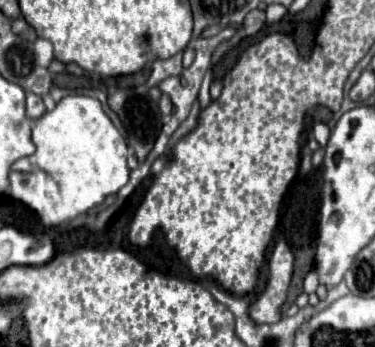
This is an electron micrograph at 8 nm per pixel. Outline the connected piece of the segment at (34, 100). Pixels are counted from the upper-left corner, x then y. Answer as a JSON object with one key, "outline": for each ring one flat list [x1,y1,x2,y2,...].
{"outline":[[26,94,26,116,32,118,32,120,36,120,36,118,40,118,44,112,46,112,46,108,44,108,44,104,42,104,42,98,36,96,36,94]]}

